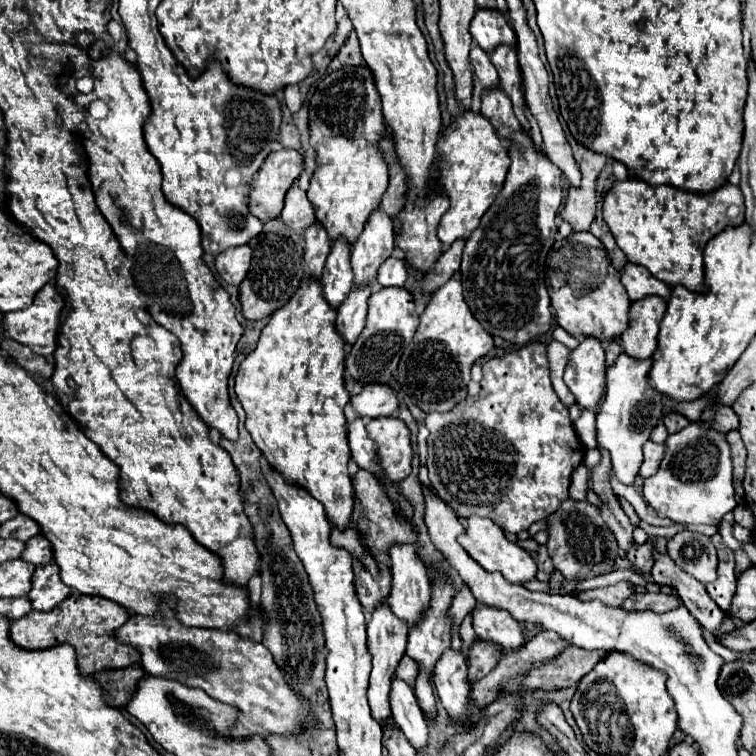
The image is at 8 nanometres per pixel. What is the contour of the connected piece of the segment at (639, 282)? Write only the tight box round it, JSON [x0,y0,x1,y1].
[622,263,670,301]

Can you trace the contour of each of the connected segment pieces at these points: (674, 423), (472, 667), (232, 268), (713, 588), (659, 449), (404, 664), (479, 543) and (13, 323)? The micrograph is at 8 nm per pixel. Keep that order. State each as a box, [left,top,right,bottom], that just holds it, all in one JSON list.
[[664,413,690,433],[468,641,502,681],[216,245,252,285],[706,533,736,613],[638,441,664,479],[396,657,418,687],[458,515,538,585],[4,283,64,357]]

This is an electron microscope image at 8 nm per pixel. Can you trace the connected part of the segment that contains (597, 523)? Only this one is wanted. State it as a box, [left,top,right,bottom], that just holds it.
[546,501,618,579]

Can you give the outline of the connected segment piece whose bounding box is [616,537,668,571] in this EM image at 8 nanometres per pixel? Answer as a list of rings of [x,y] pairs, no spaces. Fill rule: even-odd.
[[[648,537],[646,543],[642,545],[634,545],[630,551],[628,551],[628,557],[626,559],[616,559],[616,567],[620,569],[628,569],[630,565],[636,565],[644,571],[650,571],[652,565],[654,565],[654,545],[658,545],[658,549],[662,549],[662,553],[666,553],[666,543],[668,539],[666,537]]]

